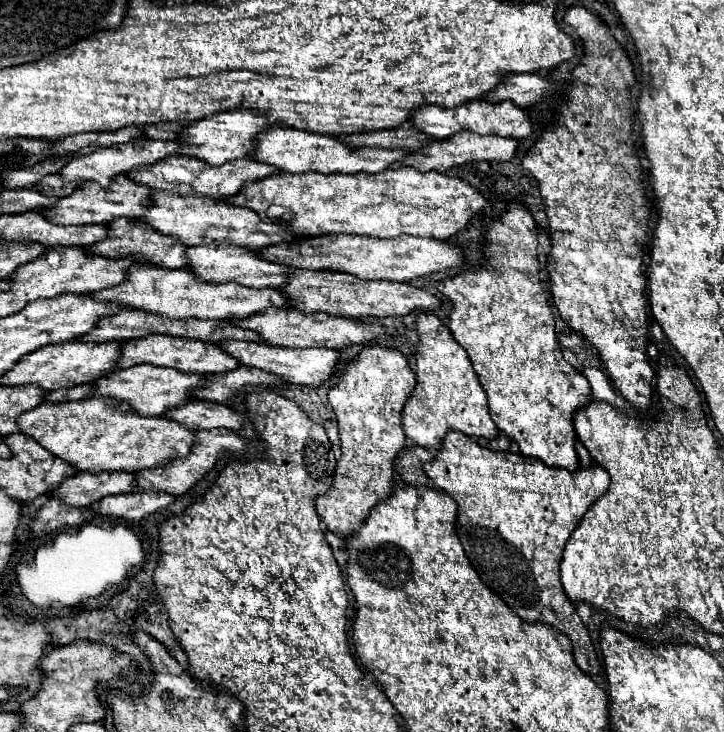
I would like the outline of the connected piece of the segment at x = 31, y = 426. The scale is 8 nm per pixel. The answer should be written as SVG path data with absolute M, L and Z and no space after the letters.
M90 397L64 403L40 403L18 417L20 431L34 437L52 455L68 461L78 471L142 471L170 459L186 457L196 431L166 417L142 417L128 403Z

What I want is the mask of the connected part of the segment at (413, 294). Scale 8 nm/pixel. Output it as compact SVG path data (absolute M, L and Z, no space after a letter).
M296 269L294 279L284 287L290 295L290 299L298 299L300 303L294 303L296 309L314 313L314 311L326 311L332 315L344 315L344 317L398 317L408 315L412 311L434 311L442 305L442 301L418 287L412 287L408 283L396 283L396 281L384 281L384 279L358 279L350 273L340 271L306 271Z

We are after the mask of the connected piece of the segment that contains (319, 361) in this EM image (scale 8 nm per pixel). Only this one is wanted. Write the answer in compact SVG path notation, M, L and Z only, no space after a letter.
M226 341L220 345L224 347L224 351L234 355L242 365L258 367L262 371L276 373L286 383L308 385L308 387L320 387L324 381L328 381L334 375L334 367L340 361L340 351L334 349L290 349L290 347L252 343L252 341Z

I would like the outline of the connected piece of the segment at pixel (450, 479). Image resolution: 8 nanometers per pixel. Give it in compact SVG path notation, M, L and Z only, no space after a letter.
M448 433L442 449L436 453L434 461L426 465L424 473L432 483L448 493L458 503L456 533L464 545L464 551L478 571L480 579L526 623L544 623L570 637L576 665L586 675L600 673L600 661L588 629L584 627L576 607L566 599L564 587L560 583L560 559L570 533L580 523L582 515L590 505L606 493L610 487L610 475L602 467L566 471L554 469L534 457L522 457L516 453L496 453L492 449L480 447L474 439L462 433Z

